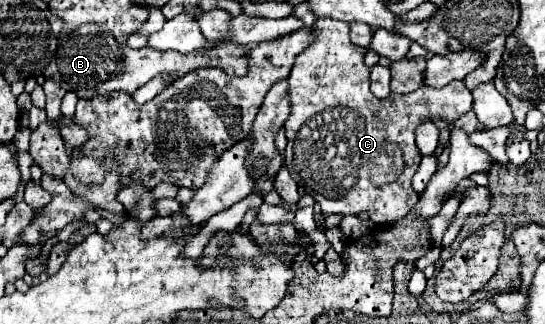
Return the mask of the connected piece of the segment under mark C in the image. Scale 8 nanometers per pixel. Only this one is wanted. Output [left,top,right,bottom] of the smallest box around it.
[285,17,471,225]

